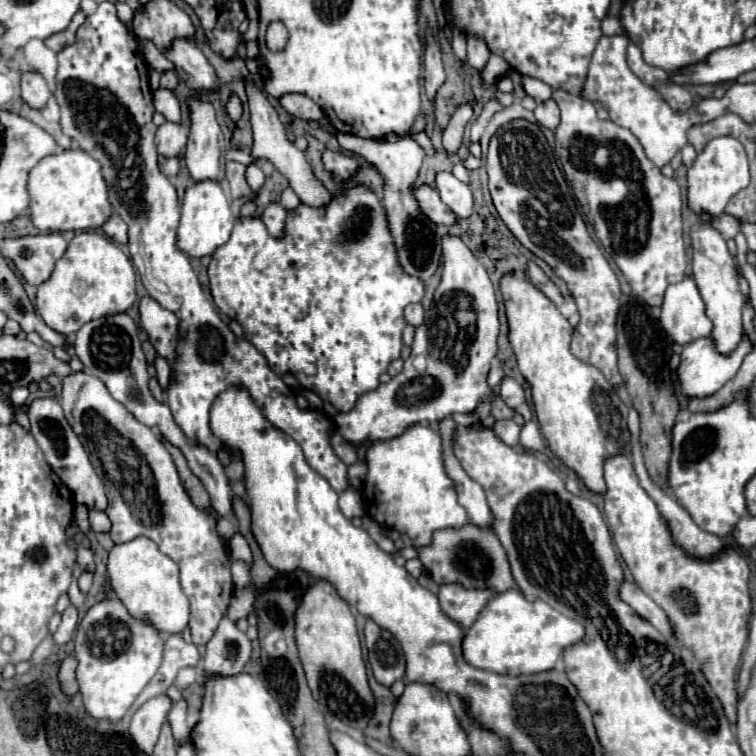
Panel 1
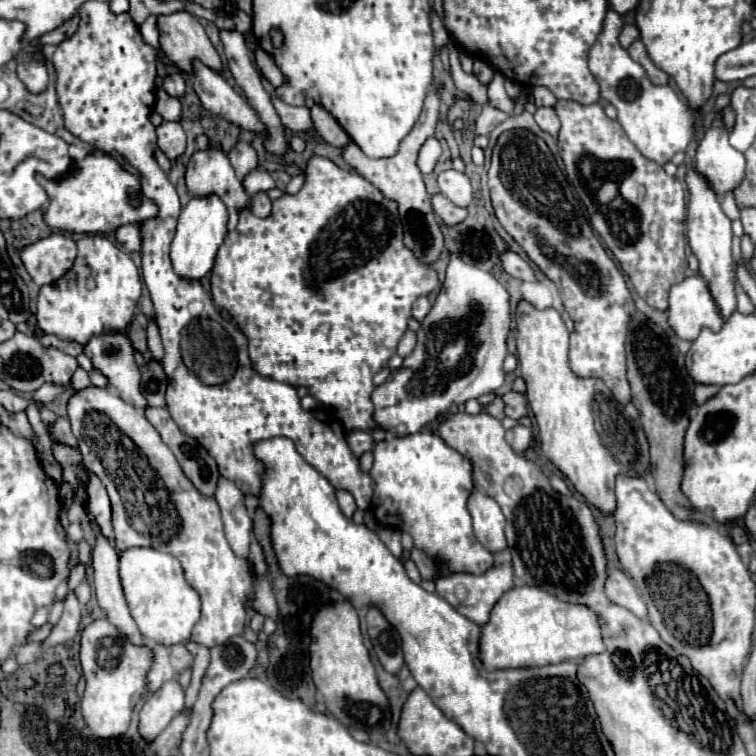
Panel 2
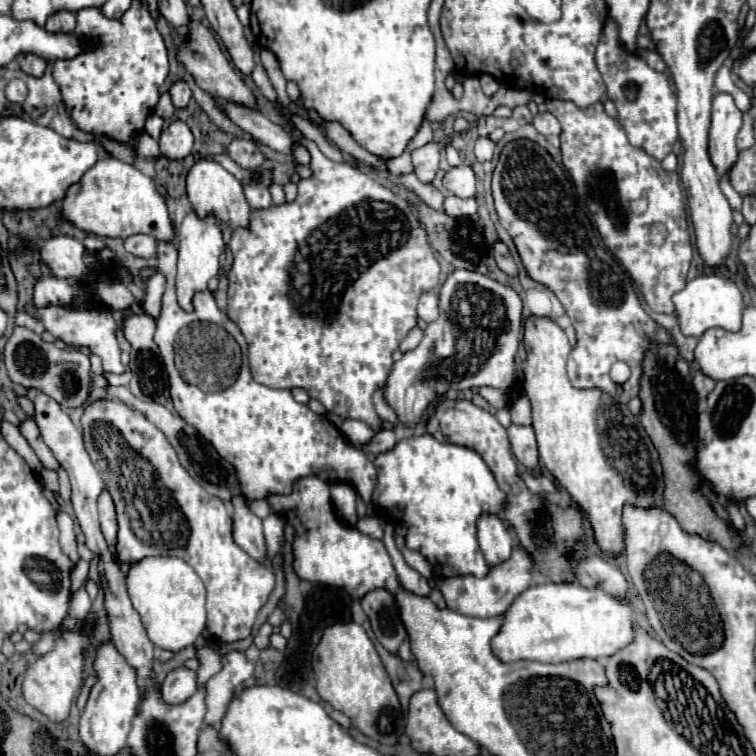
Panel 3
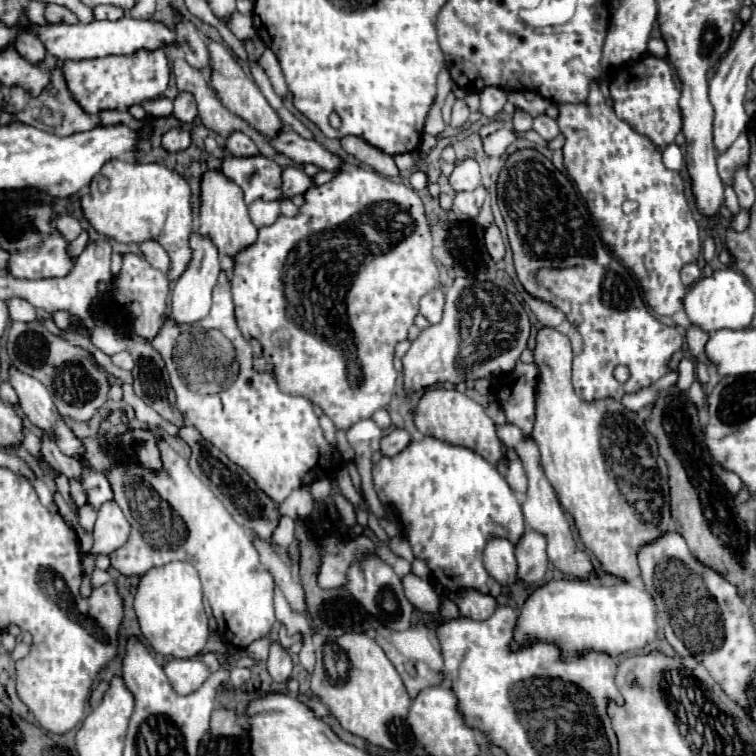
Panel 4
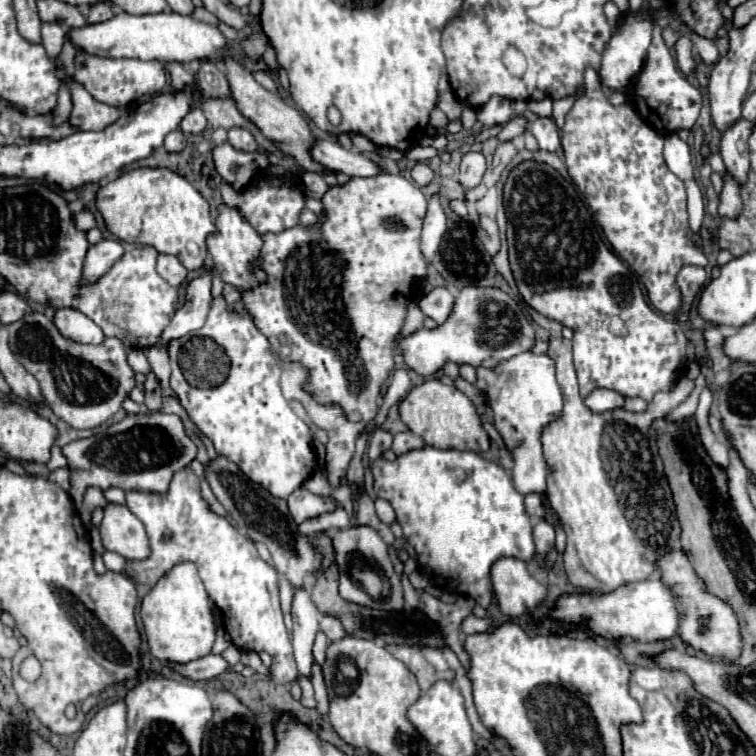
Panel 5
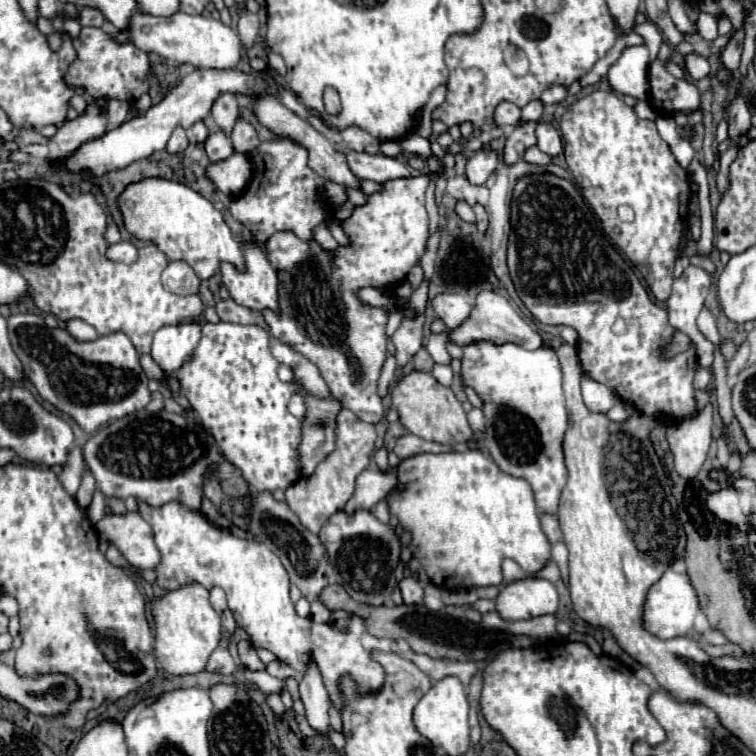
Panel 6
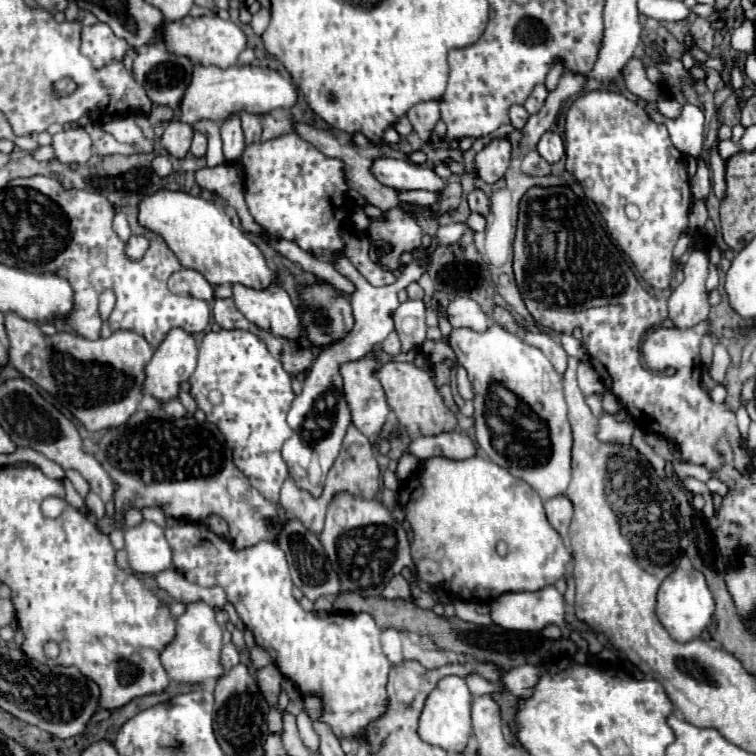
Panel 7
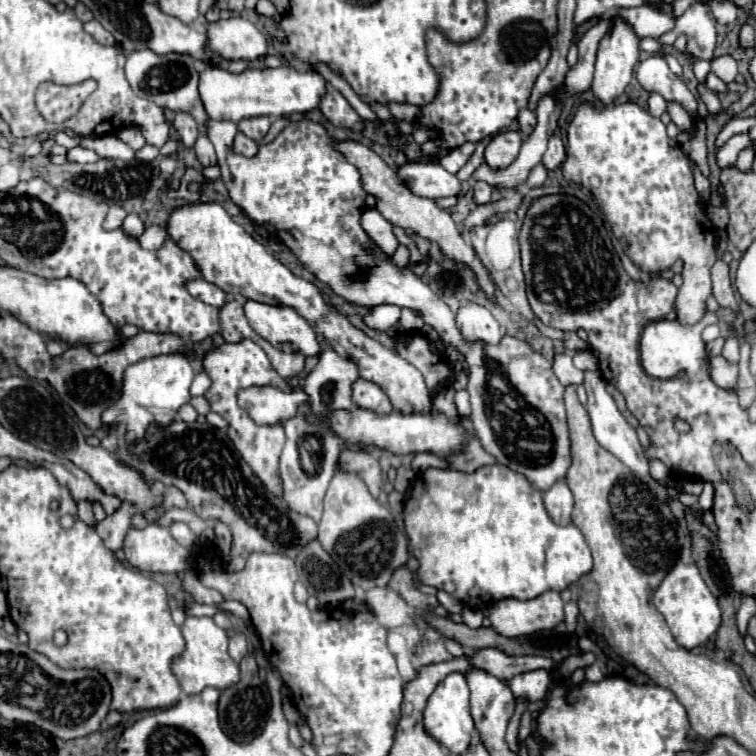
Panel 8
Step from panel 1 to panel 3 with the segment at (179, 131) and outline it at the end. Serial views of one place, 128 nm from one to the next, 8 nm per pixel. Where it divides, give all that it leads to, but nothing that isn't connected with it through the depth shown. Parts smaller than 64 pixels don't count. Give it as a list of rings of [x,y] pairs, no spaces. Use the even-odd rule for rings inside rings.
[[[172,120],[160,134],[162,156],[172,160],[182,160],[192,150],[192,132],[186,122]]]

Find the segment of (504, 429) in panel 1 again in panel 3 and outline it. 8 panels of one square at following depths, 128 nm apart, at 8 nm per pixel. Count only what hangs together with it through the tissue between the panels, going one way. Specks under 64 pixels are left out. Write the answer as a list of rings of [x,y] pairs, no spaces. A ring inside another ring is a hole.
[[[512,424],[508,428],[508,438],[510,438],[512,452],[518,458],[518,462],[528,466],[536,474],[540,474],[538,448],[536,448],[536,438],[534,438],[532,426],[516,426],[516,424]]]

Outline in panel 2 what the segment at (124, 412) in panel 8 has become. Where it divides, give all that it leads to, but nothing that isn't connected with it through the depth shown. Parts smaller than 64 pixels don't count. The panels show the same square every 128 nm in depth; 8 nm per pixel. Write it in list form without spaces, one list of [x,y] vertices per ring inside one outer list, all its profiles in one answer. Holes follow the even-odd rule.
[[[210,194],[204,198],[190,198],[190,202],[186,204],[186,208],[182,210],[182,214],[178,218],[176,234],[174,234],[174,240],[170,246],[172,264],[180,276],[200,280],[202,276],[206,276],[212,270],[216,252],[228,232],[226,224],[228,224],[228,210],[216,194]]]

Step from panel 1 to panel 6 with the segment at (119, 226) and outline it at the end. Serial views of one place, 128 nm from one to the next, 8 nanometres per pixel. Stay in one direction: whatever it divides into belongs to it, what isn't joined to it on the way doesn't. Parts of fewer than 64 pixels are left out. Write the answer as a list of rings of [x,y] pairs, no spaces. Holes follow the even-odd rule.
[[[172,260],[164,272],[162,272],[162,284],[168,292],[174,294],[196,294],[198,292],[198,284],[200,278],[196,276],[196,272],[192,270],[192,266],[188,266],[182,260]]]

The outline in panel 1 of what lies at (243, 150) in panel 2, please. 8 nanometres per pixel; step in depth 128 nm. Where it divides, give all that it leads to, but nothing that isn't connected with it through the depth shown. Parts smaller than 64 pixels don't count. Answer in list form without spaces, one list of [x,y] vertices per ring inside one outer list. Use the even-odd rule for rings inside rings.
[[[228,162],[226,164],[226,180],[228,180],[228,188],[232,198],[240,198],[240,196],[248,196],[252,190],[244,178],[246,166],[240,162]]]

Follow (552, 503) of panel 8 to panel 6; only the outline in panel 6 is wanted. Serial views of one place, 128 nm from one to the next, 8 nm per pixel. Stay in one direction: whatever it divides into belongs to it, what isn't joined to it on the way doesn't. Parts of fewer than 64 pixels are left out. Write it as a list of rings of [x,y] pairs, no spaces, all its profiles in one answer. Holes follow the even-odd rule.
[[[542,514],[540,522],[542,522],[544,534],[548,536],[548,542],[550,542],[550,544],[556,544],[558,540],[562,540],[562,532],[560,532],[558,518],[556,518],[556,516],[552,516],[552,514]]]

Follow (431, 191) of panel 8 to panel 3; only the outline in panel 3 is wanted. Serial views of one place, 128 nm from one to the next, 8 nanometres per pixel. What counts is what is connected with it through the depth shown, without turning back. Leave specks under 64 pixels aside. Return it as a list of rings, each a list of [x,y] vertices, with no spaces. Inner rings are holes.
[[[220,102],[218,108],[238,128],[242,128],[246,134],[250,134],[256,142],[266,144],[266,146],[274,148],[276,152],[290,152],[292,138],[284,132],[282,126],[270,122],[262,112],[252,110],[244,104],[236,104],[236,102]]]

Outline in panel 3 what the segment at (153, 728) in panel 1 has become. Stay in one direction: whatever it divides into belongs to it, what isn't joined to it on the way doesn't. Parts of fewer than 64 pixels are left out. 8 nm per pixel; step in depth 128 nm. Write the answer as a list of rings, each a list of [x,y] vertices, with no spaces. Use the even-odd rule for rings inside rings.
[[[182,666],[166,676],[160,688],[160,698],[166,704],[182,704],[194,692],[196,692],[196,672]]]

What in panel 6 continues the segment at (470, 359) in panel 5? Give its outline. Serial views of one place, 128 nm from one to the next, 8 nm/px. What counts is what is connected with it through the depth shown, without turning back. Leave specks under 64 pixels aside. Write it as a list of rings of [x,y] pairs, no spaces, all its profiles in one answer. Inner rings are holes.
[[[480,292],[480,296],[476,296],[476,302],[472,306],[472,312],[468,316],[468,320],[464,320],[464,324],[460,324],[460,328],[454,328],[448,332],[448,340],[458,344],[458,346],[466,346],[466,344],[474,344],[476,340],[492,340],[492,344],[518,344],[524,346],[526,350],[532,348],[540,348],[542,346],[542,338],[536,330],[532,330],[520,316],[518,312],[512,308],[512,304],[508,302],[508,298],[504,298],[498,292]]]

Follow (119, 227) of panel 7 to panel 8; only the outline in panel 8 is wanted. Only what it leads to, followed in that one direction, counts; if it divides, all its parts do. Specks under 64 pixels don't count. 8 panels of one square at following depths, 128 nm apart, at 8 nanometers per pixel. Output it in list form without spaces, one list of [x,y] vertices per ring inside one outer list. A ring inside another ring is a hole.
[[[128,214],[126,218],[124,218],[124,222],[122,222],[122,226],[120,226],[128,236],[134,236],[134,238],[138,238],[142,232],[144,232],[144,224],[142,224],[142,220],[136,216],[136,214]]]

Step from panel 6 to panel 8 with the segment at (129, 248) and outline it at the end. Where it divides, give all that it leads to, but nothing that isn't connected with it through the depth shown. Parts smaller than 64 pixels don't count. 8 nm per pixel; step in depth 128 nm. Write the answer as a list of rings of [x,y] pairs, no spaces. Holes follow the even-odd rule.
[[[148,226],[144,232],[142,232],[142,236],[138,238],[138,242],[140,242],[140,246],[144,248],[144,250],[156,250],[156,248],[160,248],[162,246],[162,242],[168,238],[168,234],[166,234],[166,230],[162,228],[162,226]]]

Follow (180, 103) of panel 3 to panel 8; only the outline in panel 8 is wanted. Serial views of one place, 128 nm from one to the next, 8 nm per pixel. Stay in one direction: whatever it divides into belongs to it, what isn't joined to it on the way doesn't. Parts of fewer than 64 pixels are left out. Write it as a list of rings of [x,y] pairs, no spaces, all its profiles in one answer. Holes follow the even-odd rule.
[[[200,134],[196,144],[194,144],[194,152],[196,152],[196,158],[200,160],[202,166],[212,166],[216,164],[216,152],[212,148],[212,142],[208,140],[206,134]]]

